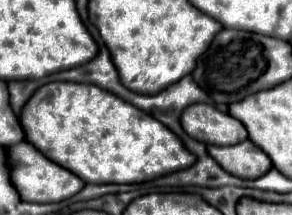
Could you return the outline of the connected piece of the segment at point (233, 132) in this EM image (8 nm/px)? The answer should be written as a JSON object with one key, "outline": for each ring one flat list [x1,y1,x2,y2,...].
{"outline":[[206,103,188,105,180,115,180,125,192,139,206,145,236,145,248,139,248,133,240,121]]}

